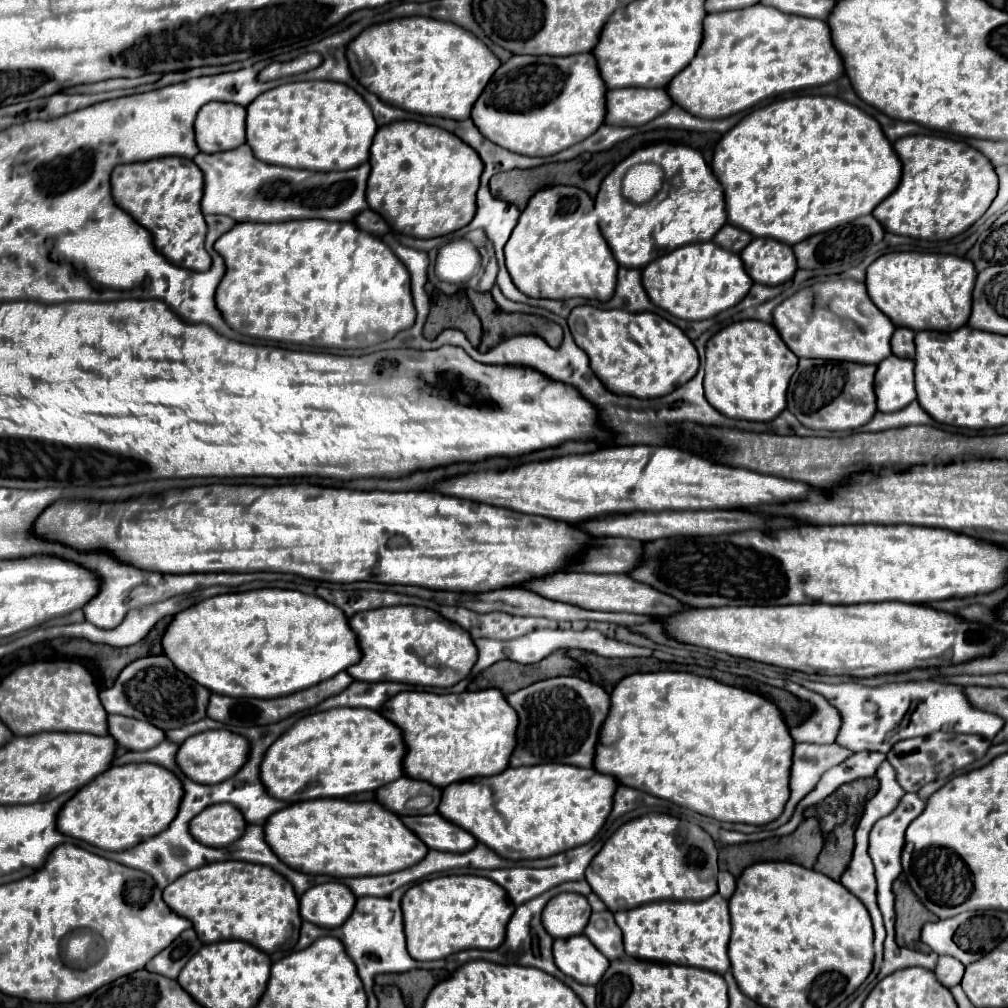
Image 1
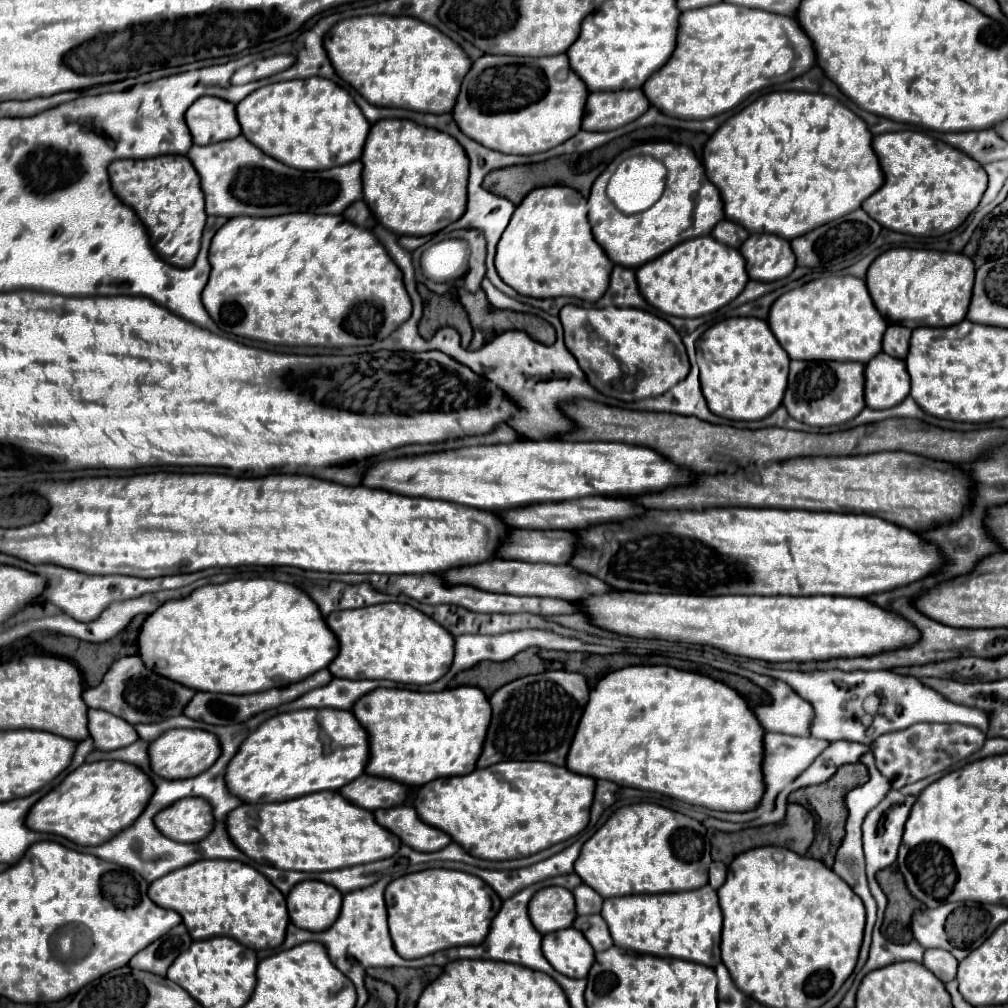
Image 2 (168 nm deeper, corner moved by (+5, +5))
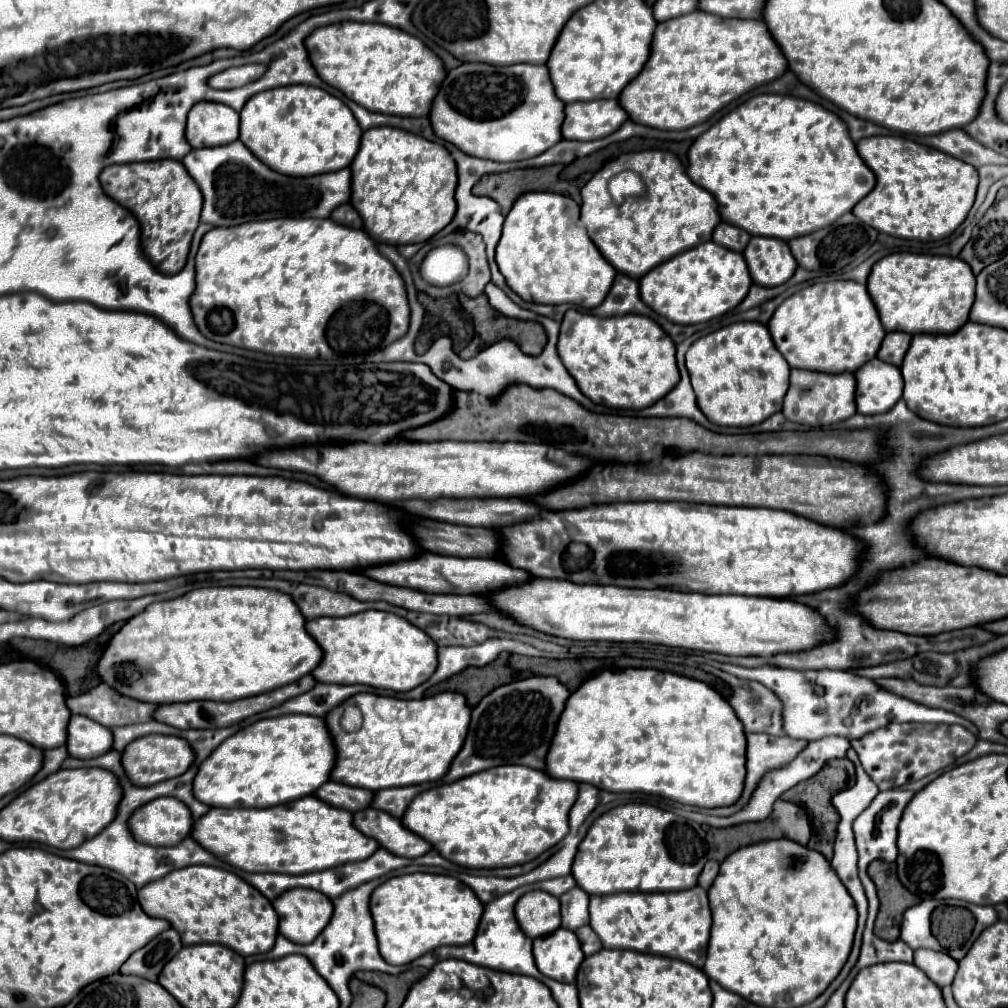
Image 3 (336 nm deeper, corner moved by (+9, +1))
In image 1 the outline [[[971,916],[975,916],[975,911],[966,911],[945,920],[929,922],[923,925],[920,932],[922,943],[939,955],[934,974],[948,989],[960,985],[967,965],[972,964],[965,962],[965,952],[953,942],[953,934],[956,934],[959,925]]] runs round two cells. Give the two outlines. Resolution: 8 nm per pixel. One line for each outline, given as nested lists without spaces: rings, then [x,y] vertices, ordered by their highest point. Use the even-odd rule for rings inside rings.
[[[966,911],[945,920],[924,924],[920,932],[922,943],[937,955],[953,956],[967,967],[972,962],[965,962],[965,952],[953,942],[953,934],[956,934],[959,925],[971,916],[975,916],[975,911]]]
[[[939,955],[937,966],[934,968],[934,974],[937,980],[948,989],[960,985],[960,982],[966,972],[966,967],[962,962],[953,956]]]

